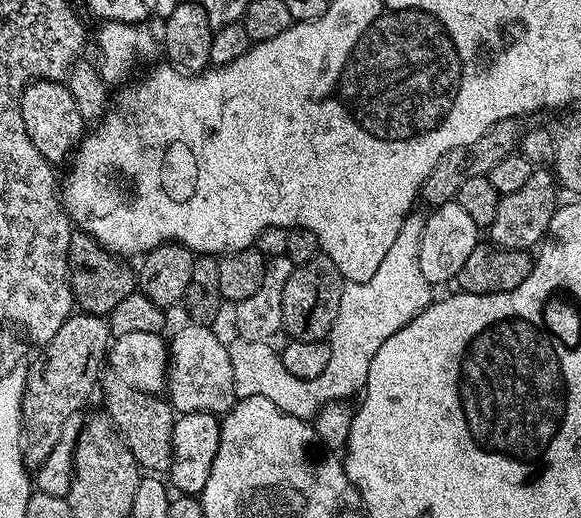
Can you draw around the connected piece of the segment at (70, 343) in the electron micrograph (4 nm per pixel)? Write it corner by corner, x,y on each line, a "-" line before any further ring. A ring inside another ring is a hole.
73,313
65,325
57,329
57,337
42,344
40,351
43,352
30,360
23,399
23,455
28,469
38,469
45,457
53,453
53,445
61,441
65,421
78,416
87,398
94,391
96,394
112,339
104,316

